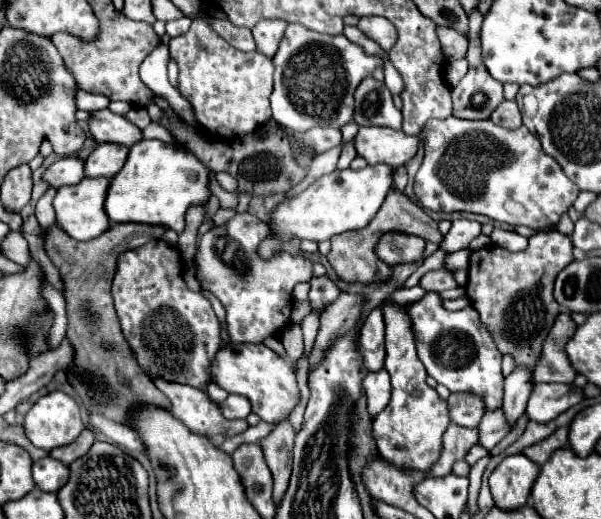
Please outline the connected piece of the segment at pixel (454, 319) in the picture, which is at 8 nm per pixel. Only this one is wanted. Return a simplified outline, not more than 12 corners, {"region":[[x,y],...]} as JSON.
{"region":[[405,305],[427,373],[503,405],[501,353],[469,305]]}

